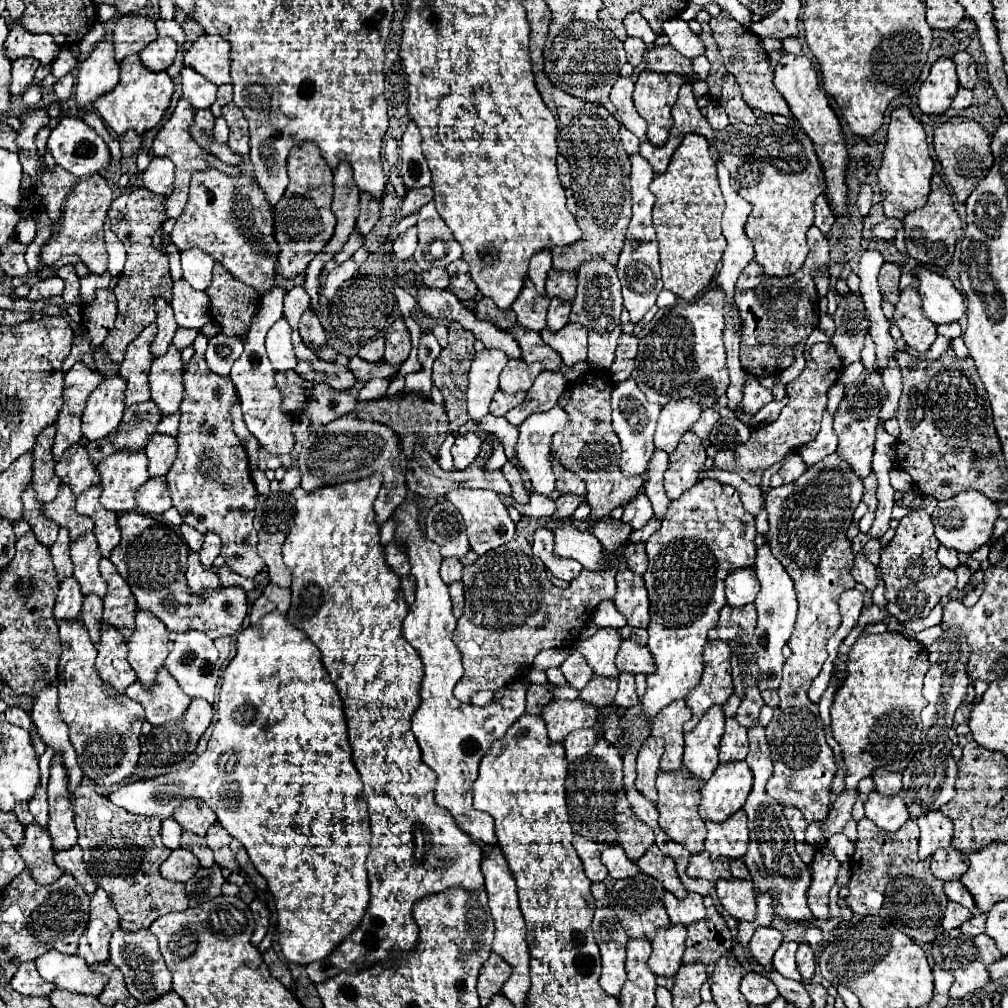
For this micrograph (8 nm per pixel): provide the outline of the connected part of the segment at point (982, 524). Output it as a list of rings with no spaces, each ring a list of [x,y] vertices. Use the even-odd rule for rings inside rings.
[[[967,491],[963,495],[957,495],[955,499],[939,501],[931,517],[939,543],[969,555],[993,539],[993,527],[995,521],[999,519],[999,509],[995,503],[991,503],[991,499],[979,495],[979,491]]]

